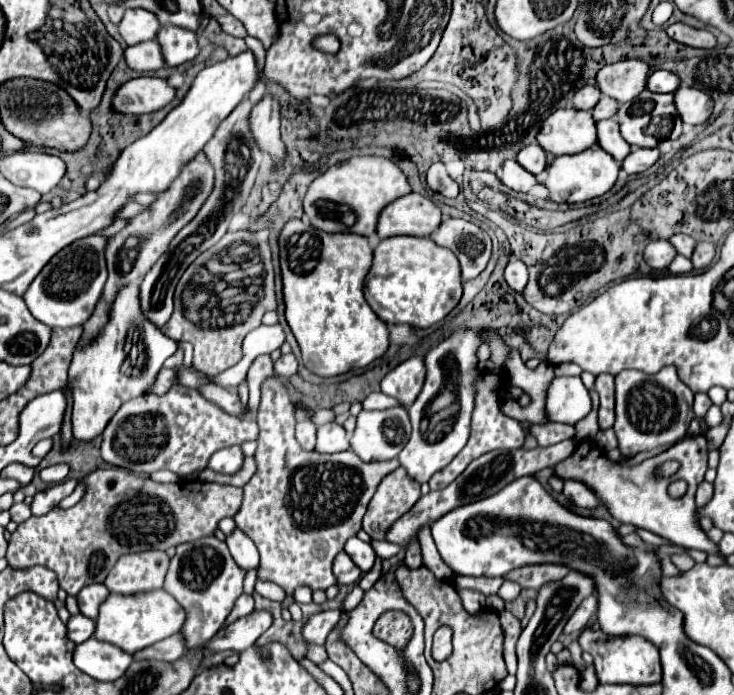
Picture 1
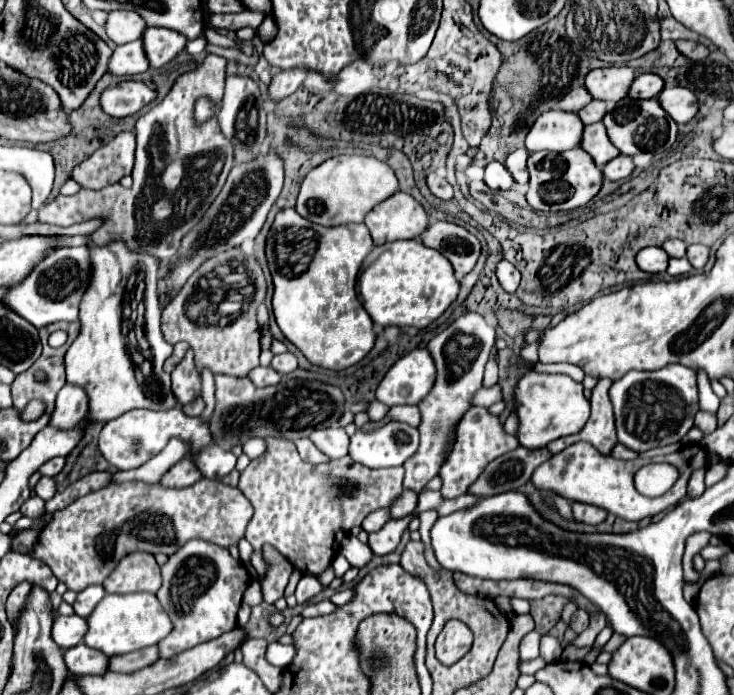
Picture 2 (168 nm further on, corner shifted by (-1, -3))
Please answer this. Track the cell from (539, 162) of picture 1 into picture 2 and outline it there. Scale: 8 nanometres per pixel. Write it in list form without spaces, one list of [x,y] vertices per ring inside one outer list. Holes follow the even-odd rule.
[[[521,148],[521,150],[511,152],[507,156],[507,162],[503,162],[503,164],[507,164],[507,170],[511,172],[511,176],[517,184],[527,184],[527,180],[529,180],[529,176],[527,176],[527,156],[529,156],[529,152],[525,148]]]

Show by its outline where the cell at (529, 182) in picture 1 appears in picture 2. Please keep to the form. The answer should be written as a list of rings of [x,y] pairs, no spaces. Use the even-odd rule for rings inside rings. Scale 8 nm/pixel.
[[[489,162],[485,166],[485,176],[483,182],[491,188],[491,190],[509,190],[515,182],[511,178],[511,174],[507,172],[507,168],[501,162]]]

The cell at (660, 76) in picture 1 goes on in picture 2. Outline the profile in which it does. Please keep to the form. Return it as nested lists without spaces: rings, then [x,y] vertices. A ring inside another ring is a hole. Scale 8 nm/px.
[[[641,74],[633,80],[627,96],[633,98],[633,100],[649,100],[649,98],[655,98],[659,96],[659,92],[663,90],[663,80],[657,76],[657,74]]]

